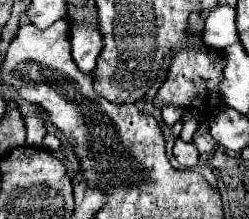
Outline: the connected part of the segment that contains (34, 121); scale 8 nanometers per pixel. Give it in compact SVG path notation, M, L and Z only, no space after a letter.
M29 115L25 117L25 127L27 127L27 147L41 147L41 141L45 137L45 125L37 115Z

